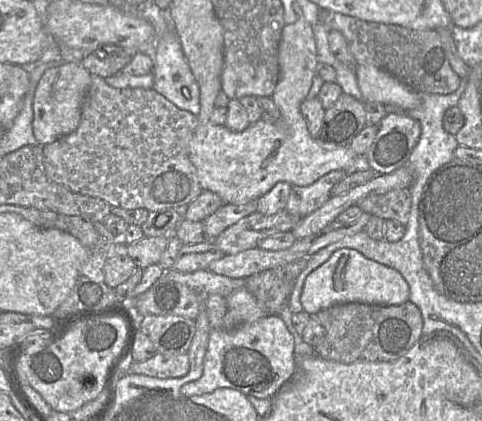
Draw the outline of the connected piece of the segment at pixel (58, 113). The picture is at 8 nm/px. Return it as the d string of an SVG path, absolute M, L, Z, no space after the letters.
M63 62L44 72L33 100L32 127L38 144L53 143L77 129L90 85L91 74L80 63Z

